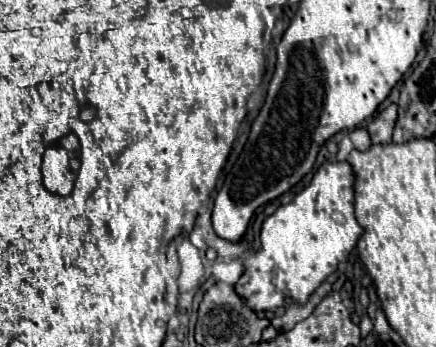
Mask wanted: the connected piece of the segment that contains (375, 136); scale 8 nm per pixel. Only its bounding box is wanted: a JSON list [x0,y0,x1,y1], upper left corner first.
[368,104,398,144]

